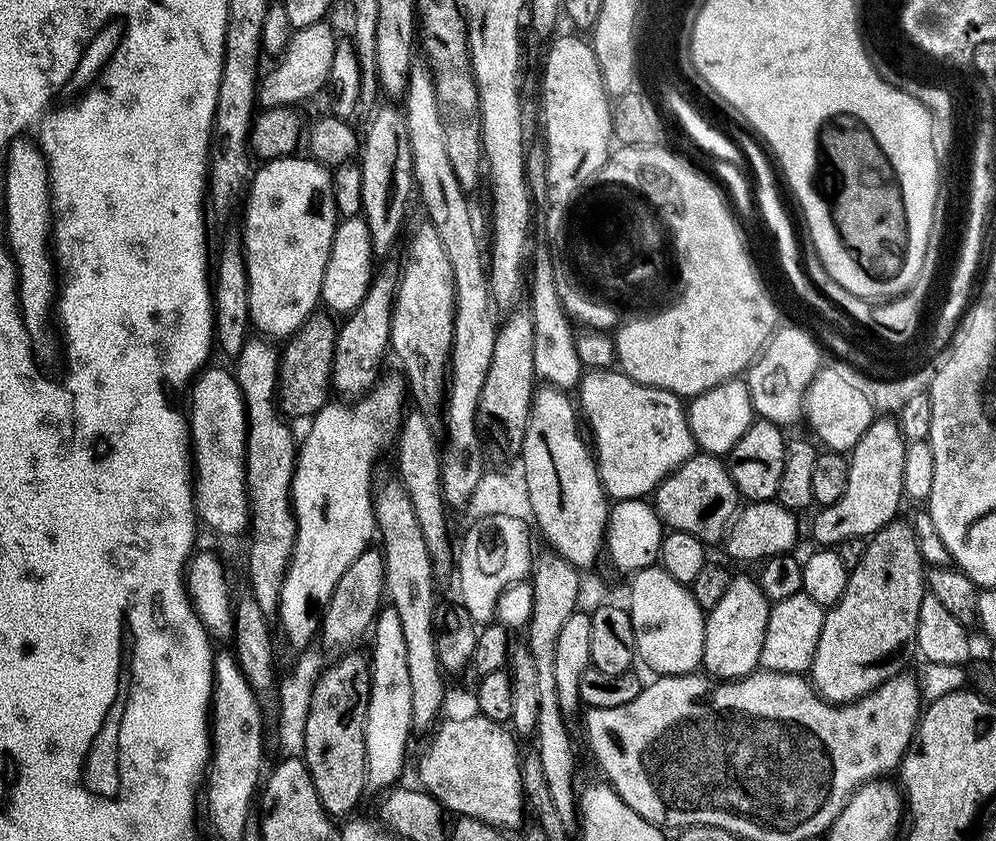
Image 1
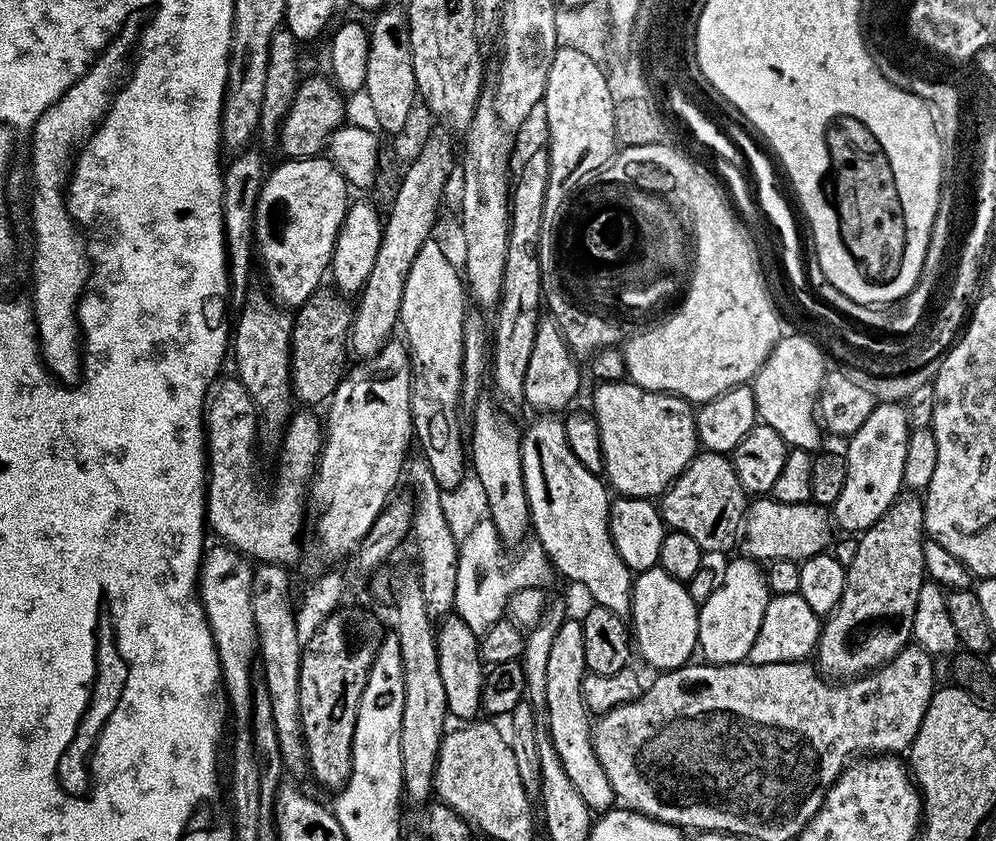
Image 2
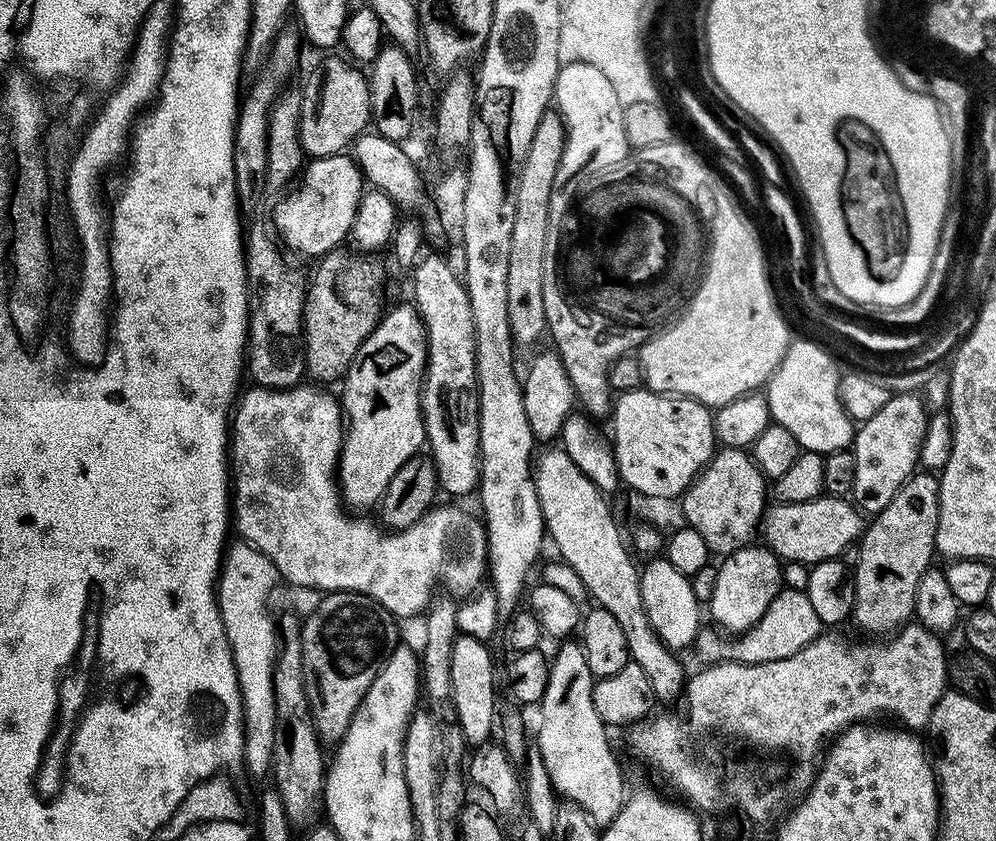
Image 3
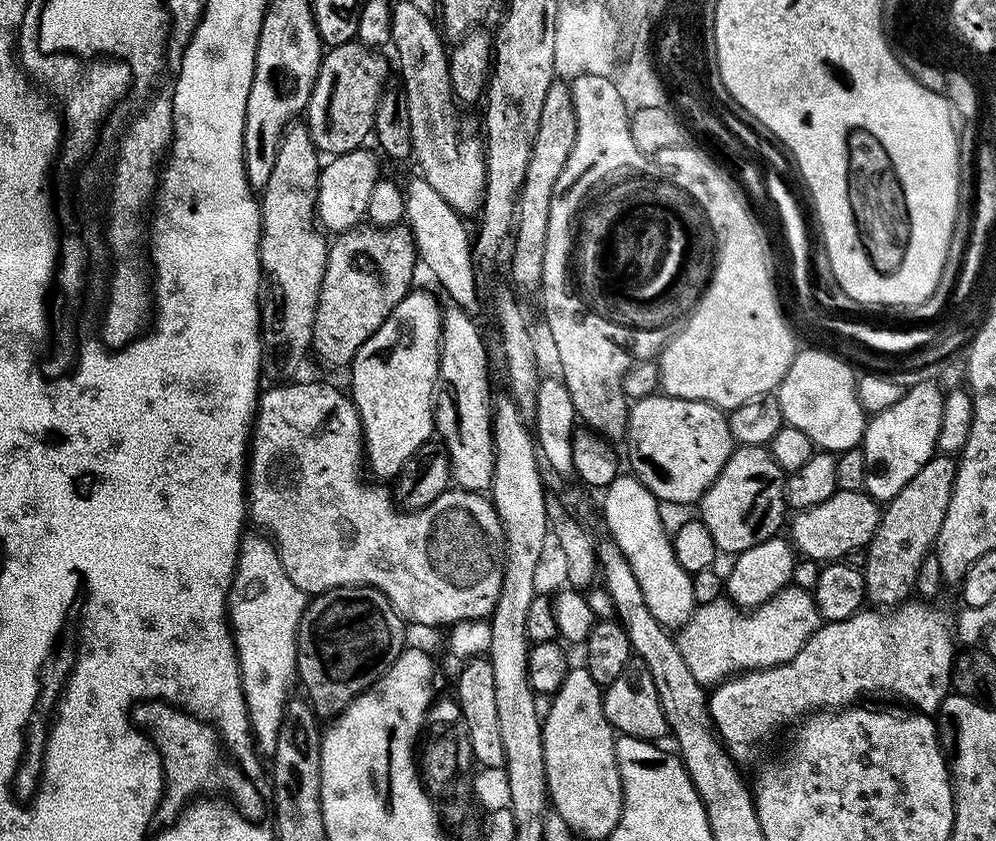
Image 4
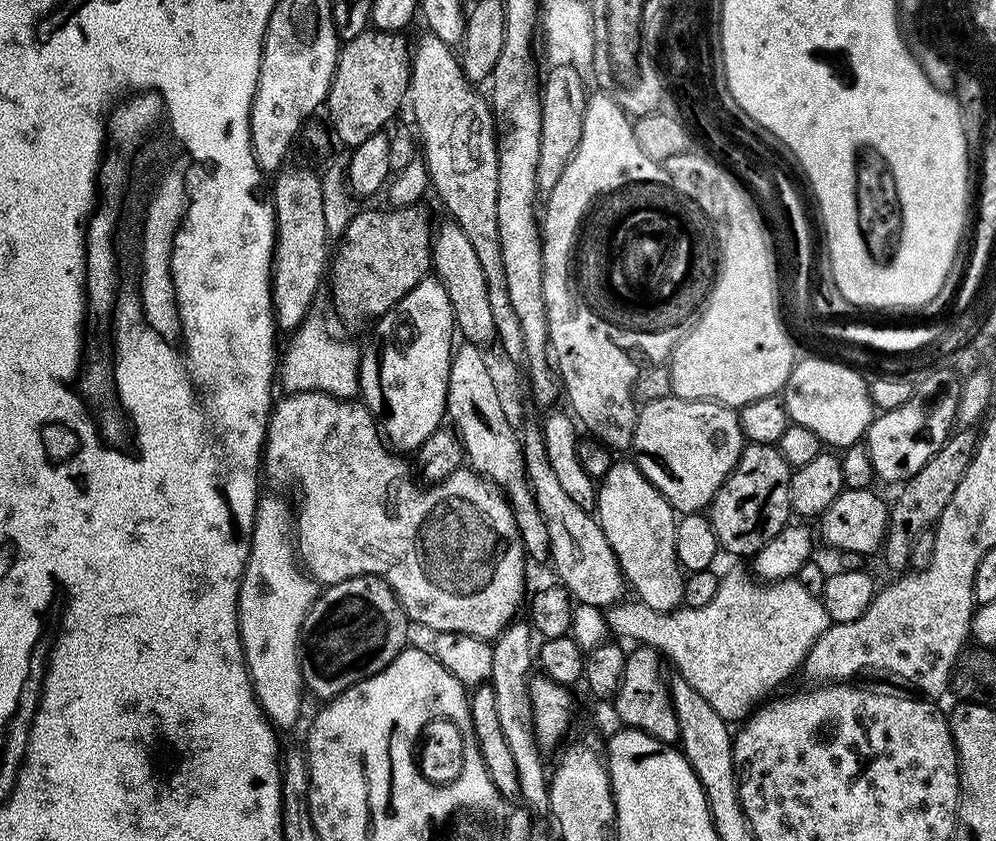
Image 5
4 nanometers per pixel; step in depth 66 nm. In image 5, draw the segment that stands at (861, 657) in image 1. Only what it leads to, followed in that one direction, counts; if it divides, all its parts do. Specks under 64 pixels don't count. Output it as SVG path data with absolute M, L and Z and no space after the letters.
M956 430L948 440L930 458L916 474L904 481L896 496L896 504L891 505L888 518L888 535L884 538L882 557L892 568L907 569L913 537L924 529L931 529L939 520L942 510L954 498L954 490L958 490L958 482L962 482L962 474L966 474L966 466L970 466L972 456L976 453L978 436L972 430Z

